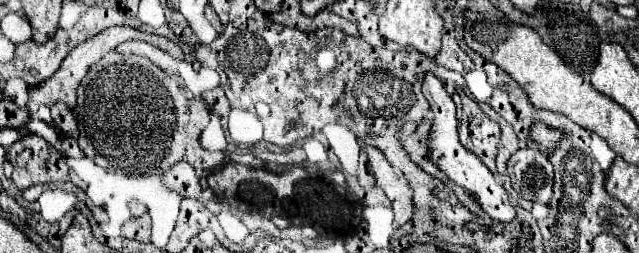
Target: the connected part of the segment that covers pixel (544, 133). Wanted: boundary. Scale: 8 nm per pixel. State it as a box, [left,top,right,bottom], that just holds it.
[532,123,564,153]

